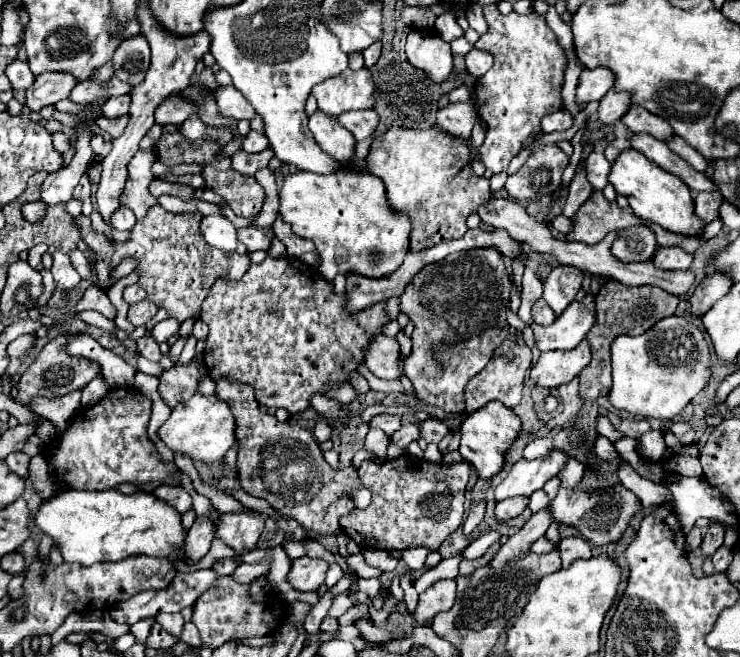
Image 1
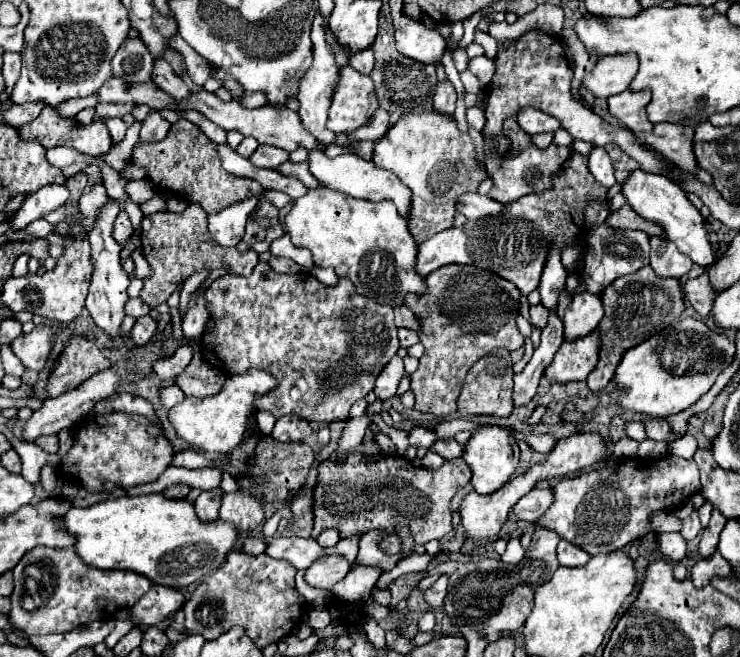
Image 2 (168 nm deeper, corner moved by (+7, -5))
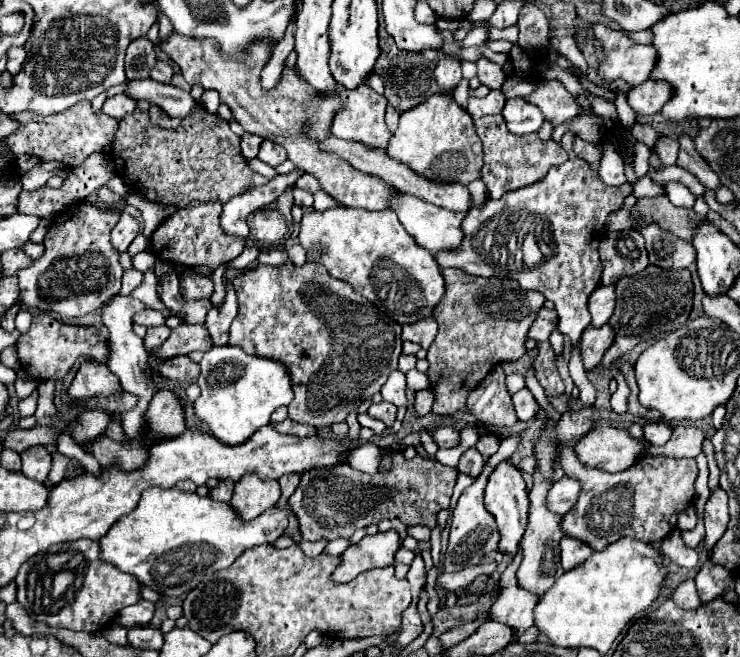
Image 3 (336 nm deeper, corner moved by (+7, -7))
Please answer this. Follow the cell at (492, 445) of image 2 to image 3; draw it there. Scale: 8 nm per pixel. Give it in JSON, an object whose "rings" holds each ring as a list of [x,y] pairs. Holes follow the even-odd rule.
{"rings":[[[502,460],[492,470],[492,474],[488,476],[488,484],[486,484],[486,492],[484,492],[484,502],[486,502],[488,512],[492,512],[492,516],[496,518],[498,528],[500,528],[500,534],[502,534],[502,540],[500,540],[498,548],[504,554],[508,552],[508,554],[514,556],[516,554],[516,548],[518,548],[518,542],[524,536],[524,528],[526,528],[526,522],[528,522],[528,506],[530,506],[530,500],[528,500],[528,490],[526,490],[522,472],[510,460]]]}

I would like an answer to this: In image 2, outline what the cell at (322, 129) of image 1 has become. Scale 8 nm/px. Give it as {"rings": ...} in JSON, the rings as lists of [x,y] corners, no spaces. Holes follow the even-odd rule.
{"rings":[[[320,10],[316,12],[316,18],[312,22],[312,66],[304,72],[304,78],[300,78],[300,86],[298,86],[298,102],[300,102],[300,118],[302,118],[302,124],[304,128],[316,136],[318,142],[322,144],[332,144],[334,142],[334,132],[330,132],[326,128],[326,120],[328,120],[328,108],[330,108],[330,102],[332,102],[332,94],[336,92],[336,86],[338,86],[338,76],[340,76],[340,66],[336,64],[336,58],[334,58],[334,52],[326,40],[326,30],[324,30],[324,18],[320,14]]]}

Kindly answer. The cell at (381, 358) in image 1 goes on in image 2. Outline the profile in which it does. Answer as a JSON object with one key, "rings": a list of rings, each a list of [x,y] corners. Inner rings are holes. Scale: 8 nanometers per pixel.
{"rings":[[[394,356],[392,362],[390,362],[390,364],[382,370],[382,374],[378,376],[378,380],[376,380],[376,388],[374,388],[374,394],[376,394],[378,398],[382,398],[382,400],[394,398],[402,376],[404,376],[404,362],[402,362],[400,356]]]}

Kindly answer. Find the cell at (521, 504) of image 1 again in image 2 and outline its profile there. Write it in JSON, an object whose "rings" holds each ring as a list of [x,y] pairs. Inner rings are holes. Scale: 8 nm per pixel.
{"rings":[[[532,488],[524,498],[520,498],[514,506],[516,516],[528,522],[536,522],[546,510],[552,506],[552,488]]]}

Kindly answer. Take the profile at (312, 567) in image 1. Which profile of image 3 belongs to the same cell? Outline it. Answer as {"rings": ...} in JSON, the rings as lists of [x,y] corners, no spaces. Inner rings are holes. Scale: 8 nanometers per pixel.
{"rings":[[[396,530],[364,536],[358,544],[346,548],[346,552],[340,556],[340,564],[334,568],[330,578],[334,582],[350,582],[362,572],[390,566],[394,562],[398,542],[400,538]]]}

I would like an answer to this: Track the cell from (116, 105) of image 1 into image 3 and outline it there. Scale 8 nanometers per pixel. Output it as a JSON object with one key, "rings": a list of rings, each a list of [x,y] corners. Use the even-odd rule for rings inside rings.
{"rings":[[[120,94],[120,96],[108,98],[108,100],[104,102],[104,106],[102,106],[102,112],[108,114],[108,116],[112,116],[112,118],[116,118],[116,120],[122,120],[122,118],[128,116],[134,108],[136,108],[136,102],[134,102],[132,98],[128,98],[128,96]]]}

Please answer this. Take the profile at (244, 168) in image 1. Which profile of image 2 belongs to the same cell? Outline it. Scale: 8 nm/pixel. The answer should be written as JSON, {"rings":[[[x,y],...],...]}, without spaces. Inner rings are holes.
{"rings":[[[260,144],[256,148],[256,152],[250,156],[250,162],[258,168],[270,168],[276,170],[280,164],[284,164],[288,160],[288,152],[280,150],[276,146],[264,146]]]}

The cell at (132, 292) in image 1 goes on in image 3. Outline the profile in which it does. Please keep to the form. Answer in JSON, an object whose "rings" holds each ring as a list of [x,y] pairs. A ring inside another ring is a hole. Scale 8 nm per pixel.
{"rings":[[[146,308],[146,310],[140,310],[140,312],[134,316],[134,322],[136,322],[136,324],[142,324],[142,326],[158,326],[158,324],[164,324],[166,318],[164,318],[162,312]]]}

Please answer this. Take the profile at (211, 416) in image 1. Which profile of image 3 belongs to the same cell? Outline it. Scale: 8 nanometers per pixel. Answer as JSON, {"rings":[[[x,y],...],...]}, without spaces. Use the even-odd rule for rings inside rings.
{"rings":[[[214,346],[204,354],[200,366],[202,374],[198,386],[202,394],[194,402],[194,414],[206,426],[208,434],[222,444],[244,444],[248,436],[270,422],[270,414],[276,408],[288,406],[294,398],[284,366],[272,360],[260,360],[258,356],[248,356],[242,348]]]}

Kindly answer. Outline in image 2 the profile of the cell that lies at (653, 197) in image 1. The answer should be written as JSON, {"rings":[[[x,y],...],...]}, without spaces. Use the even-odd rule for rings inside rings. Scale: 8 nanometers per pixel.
{"rings":[[[634,170],[632,176],[624,182],[624,190],[622,194],[626,196],[628,204],[646,220],[658,222],[668,240],[674,242],[678,246],[678,250],[686,256],[692,258],[692,262],[696,262],[702,268],[708,268],[712,264],[716,264],[718,258],[718,236],[712,230],[712,226],[708,224],[708,220],[702,218],[702,214],[692,206],[692,202],[686,198],[684,190],[674,184],[672,180],[668,180],[662,174],[652,174],[652,172],[644,172],[644,170]]]}

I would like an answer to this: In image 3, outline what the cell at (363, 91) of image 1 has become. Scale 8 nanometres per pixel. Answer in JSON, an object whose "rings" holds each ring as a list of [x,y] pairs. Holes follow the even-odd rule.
{"rings":[[[362,82],[358,88],[354,90],[348,90],[348,88],[342,88],[340,90],[340,102],[342,102],[342,108],[336,112],[334,116],[334,122],[332,122],[332,134],[336,138],[344,138],[344,140],[358,140],[358,142],[364,142],[368,146],[374,146],[374,148],[386,148],[388,146],[388,140],[390,140],[390,132],[384,124],[384,110],[386,110],[386,98],[378,92],[374,92],[366,82]]]}

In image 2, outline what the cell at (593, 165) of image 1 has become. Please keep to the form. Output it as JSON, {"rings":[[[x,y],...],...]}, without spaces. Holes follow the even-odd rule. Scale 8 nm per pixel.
{"rings":[[[594,146],[594,148],[592,148],[588,168],[590,168],[590,172],[594,174],[594,178],[596,178],[602,186],[610,188],[610,186],[616,184],[614,168],[612,168],[612,162],[610,162],[610,156],[608,156],[606,148],[600,148],[600,146]]]}

